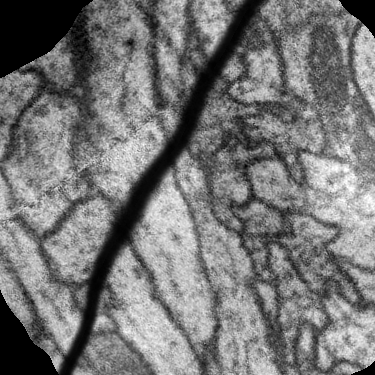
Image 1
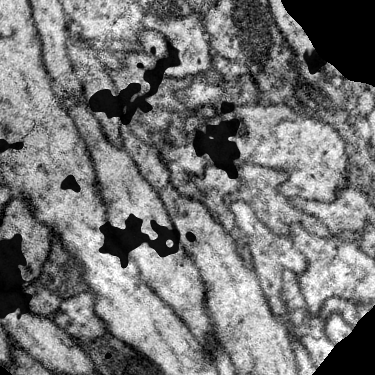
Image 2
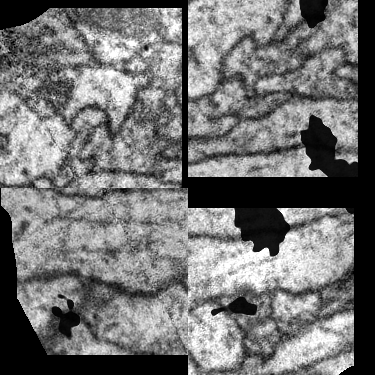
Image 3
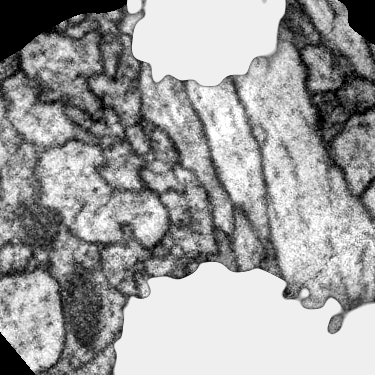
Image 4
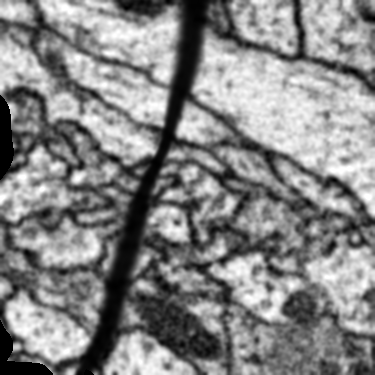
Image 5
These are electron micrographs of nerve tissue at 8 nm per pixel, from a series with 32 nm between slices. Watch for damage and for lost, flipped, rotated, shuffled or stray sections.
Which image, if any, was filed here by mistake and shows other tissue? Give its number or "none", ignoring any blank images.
none

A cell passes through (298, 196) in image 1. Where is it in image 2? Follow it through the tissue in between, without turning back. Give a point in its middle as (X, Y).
(310, 150)

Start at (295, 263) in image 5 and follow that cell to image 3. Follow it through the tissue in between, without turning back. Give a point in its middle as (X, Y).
(87, 118)

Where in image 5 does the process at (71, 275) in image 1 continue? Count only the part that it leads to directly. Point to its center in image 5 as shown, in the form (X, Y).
(264, 13)

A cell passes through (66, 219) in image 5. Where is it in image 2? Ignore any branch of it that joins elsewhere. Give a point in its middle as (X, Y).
(351, 209)

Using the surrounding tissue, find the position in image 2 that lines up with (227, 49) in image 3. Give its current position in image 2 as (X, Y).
(257, 160)

